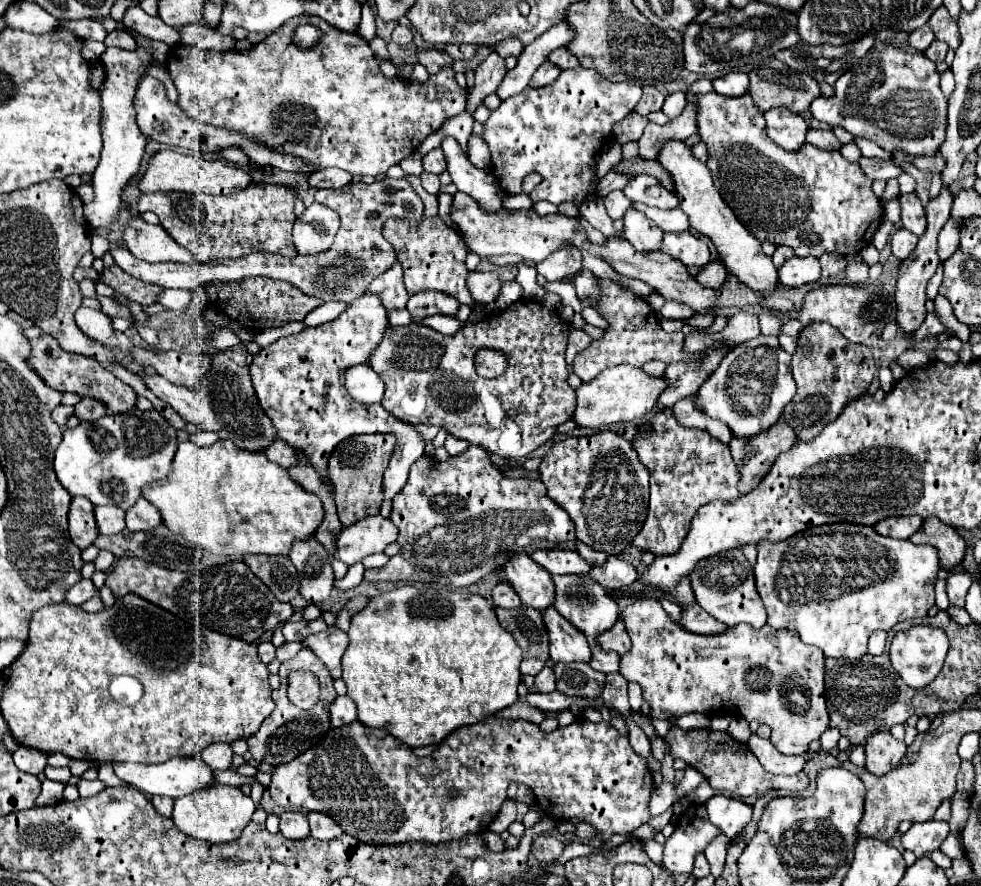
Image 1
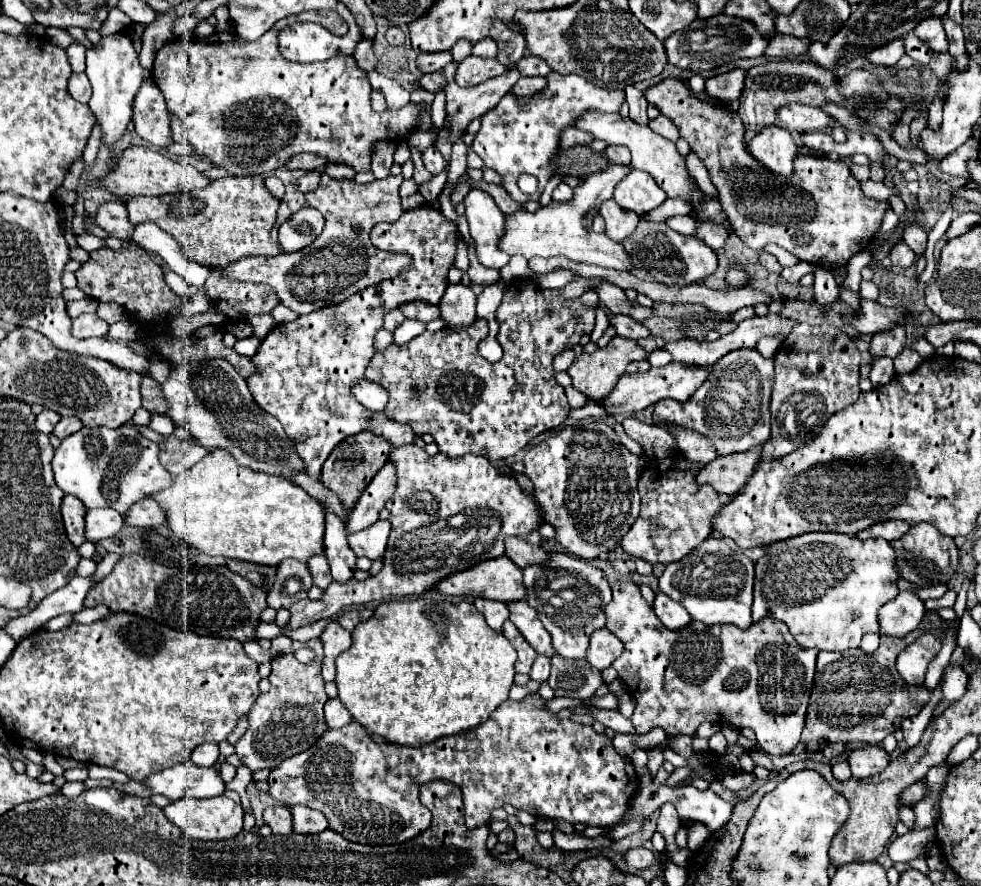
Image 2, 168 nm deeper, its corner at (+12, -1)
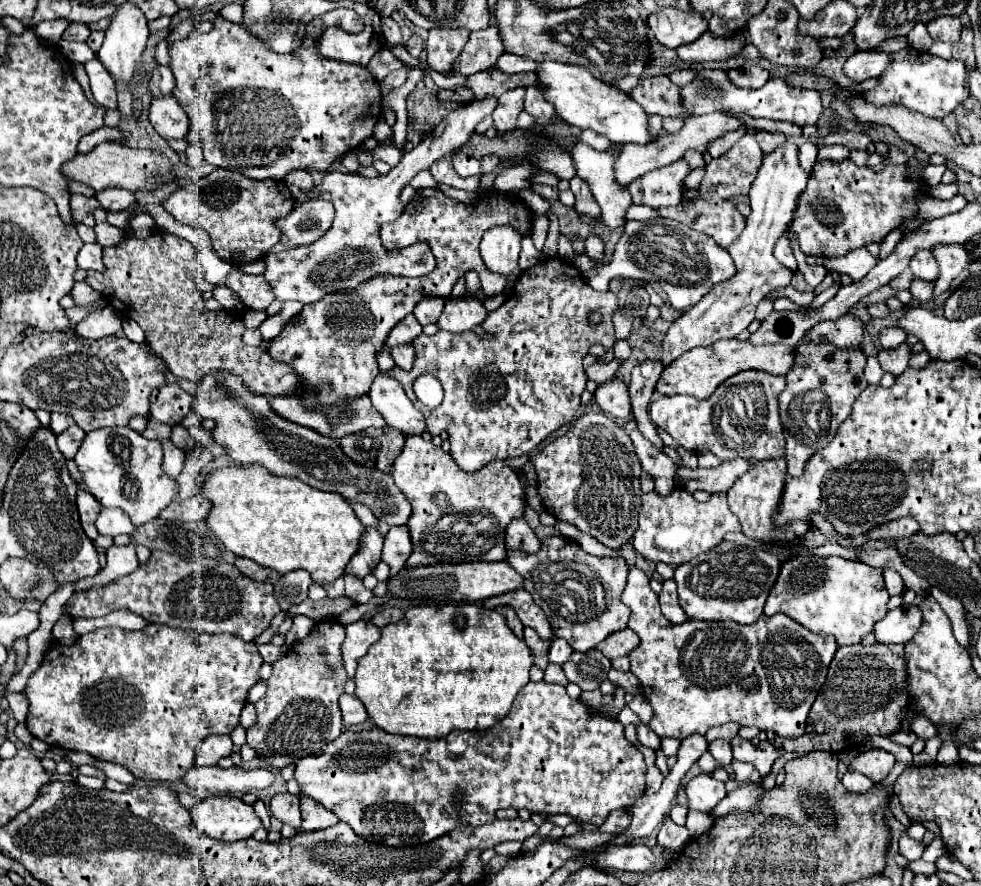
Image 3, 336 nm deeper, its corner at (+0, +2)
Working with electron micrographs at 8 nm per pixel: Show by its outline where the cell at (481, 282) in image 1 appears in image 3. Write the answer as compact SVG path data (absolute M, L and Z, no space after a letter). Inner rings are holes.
M465 294L459 298L447 298L445 310L439 316L439 328L447 332L465 332L479 326L487 318L487 310L477 296Z

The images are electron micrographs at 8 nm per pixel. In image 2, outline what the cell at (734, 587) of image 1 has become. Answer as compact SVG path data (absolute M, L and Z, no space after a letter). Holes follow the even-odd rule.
M709 537L681 561L669 563L665 567L659 579L659 589L673 601L681 603L695 621L707 625L731 623L747 629L753 623L753 579L755 563L749 557L745 557L741 551L731 549L723 539Z

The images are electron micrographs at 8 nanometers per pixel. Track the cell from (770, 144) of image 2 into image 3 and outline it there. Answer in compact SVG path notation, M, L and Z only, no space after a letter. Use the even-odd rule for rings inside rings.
M787 140L773 152L763 156L763 164L759 166L757 178L749 190L751 214L747 216L747 226L741 232L739 240L729 246L729 254L735 262L737 274L723 284L715 284L707 296L703 296L695 306L685 310L669 328L661 348L663 348L663 364L673 362L683 352L695 346L711 346L721 338L733 338L741 330L745 330L753 318L759 300L773 292L775 288L789 286L793 272L785 268L773 256L773 244L787 230L793 220L793 212L797 208L797 198L805 190L809 174L799 164L799 148Z

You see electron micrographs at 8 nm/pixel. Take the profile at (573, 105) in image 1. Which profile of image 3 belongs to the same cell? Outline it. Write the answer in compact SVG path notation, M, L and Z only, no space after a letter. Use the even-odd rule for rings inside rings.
M515 88L511 92L505 92L499 98L499 104L493 112L493 122L495 122L495 128L497 128L497 136L503 136L503 134L517 128L517 116L523 110L523 98L521 98L523 92L525 92L523 88Z

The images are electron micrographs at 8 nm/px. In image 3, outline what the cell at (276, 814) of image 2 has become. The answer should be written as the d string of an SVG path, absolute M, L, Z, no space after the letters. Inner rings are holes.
M277 794L269 802L271 814L281 820L283 824L291 824L299 830L301 826L301 810L299 810L299 796L295 794Z

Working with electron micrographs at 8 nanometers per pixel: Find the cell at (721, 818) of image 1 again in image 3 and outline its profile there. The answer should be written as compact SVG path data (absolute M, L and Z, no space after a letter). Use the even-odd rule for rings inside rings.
M699 774L695 776L687 786L687 798L689 798L689 808L699 810L699 812L711 812L725 796L725 784L717 782L709 774Z

